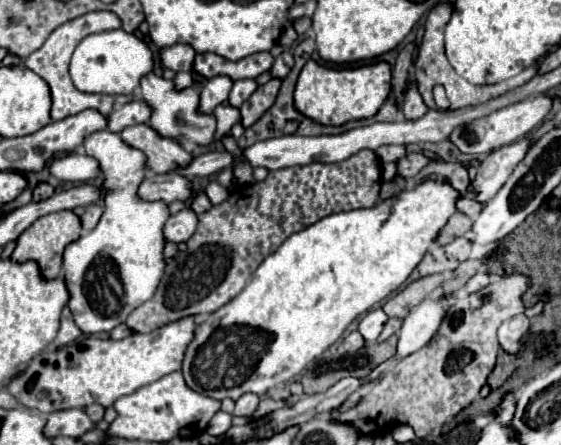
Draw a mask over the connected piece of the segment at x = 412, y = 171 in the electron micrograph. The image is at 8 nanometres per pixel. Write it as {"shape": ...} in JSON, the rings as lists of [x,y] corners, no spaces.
{"shape":[[[408,153],[404,159],[398,161],[398,173],[404,179],[412,179],[428,163],[430,163],[430,159],[424,153]]]}

